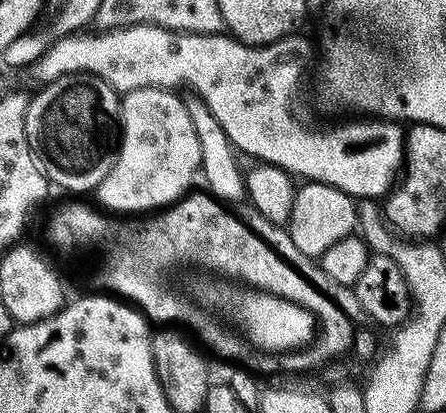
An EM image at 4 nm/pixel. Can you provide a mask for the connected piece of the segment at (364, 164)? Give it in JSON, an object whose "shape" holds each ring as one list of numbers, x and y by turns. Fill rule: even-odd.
{"shape":[[138,24,132,28,114,28,112,32,101,32,98,30,87,30,82,34,74,34,62,37,55,44,49,46,45,50,42,57,36,60,25,69,25,75,35,83,35,86,42,86,53,82,62,76,69,74,77,74,78,72,88,72,90,76,101,78,105,82,109,82,109,86,113,86,115,91,122,94,124,92,132,92,138,88,169,88,172,90,187,90,199,95,205,102,205,105,212,111,213,117,217,118,217,122,221,124,221,129,228,136,228,141,232,147,238,150,244,156,252,156,250,159,255,162,272,164,278,168,284,168,291,173,292,177,302,178,307,182,316,184,328,184,337,190,341,190,345,194,349,194,356,201,362,202,365,200,378,201,380,198,386,197,387,193,395,187,400,179,405,163,405,128,402,123,393,120,384,120,382,118,359,118,363,120,347,120,344,124,331,124,328,128,318,128,315,124,310,124,305,117,299,113,299,91,303,88,303,79,307,76,307,71,311,68,311,63,316,63,317,48,310,44,305,37,300,34,292,34,290,36,282,36,280,40,273,41,272,44,243,44,236,40,230,34,216,34,214,36,198,36,192,32,170,32,168,28,158,28,152,24]]}

